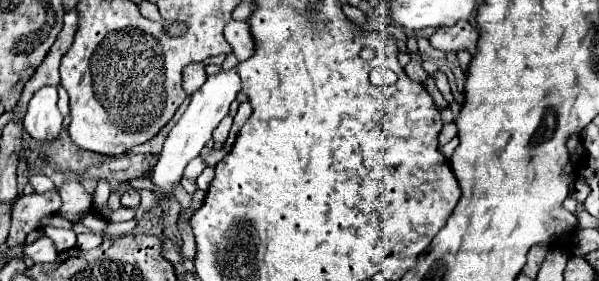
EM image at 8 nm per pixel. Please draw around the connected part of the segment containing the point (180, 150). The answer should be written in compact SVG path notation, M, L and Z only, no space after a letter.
M236 66L230 70L220 70L218 74L212 74L206 78L206 82L190 96L190 104L186 108L186 112L182 114L182 118L178 120L178 124L170 130L168 138L164 140L164 148L162 154L158 158L158 164L152 172L152 182L156 184L156 200L162 202L166 198L172 198L170 188L174 184L180 184L182 176L184 176L184 168L190 160L194 160L200 150L206 146L206 142L212 138L212 130L220 124L220 120L228 114L230 104L236 100L238 92L242 88L242 80L236 72Z

